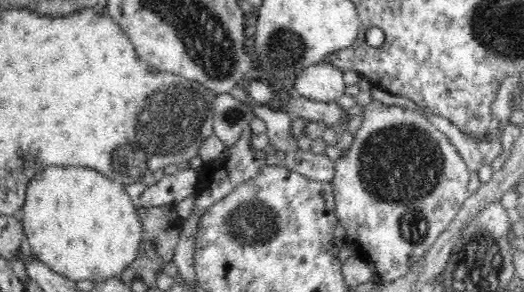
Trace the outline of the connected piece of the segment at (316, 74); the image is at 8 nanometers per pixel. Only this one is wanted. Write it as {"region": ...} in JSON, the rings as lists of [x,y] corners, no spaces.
{"region":[[[324,62],[302,70],[295,80],[296,94],[323,103],[335,102],[344,95],[342,70]]]}

